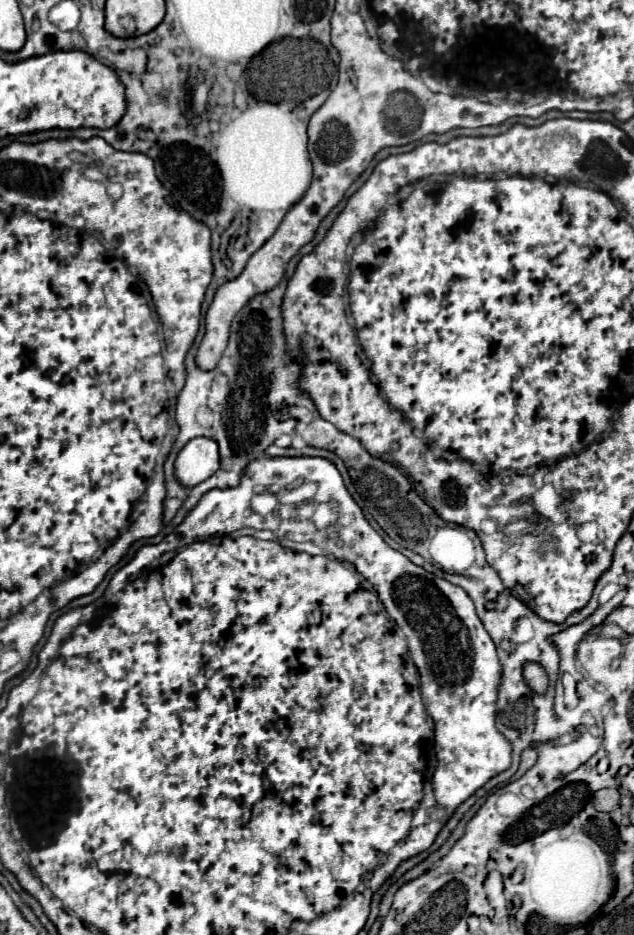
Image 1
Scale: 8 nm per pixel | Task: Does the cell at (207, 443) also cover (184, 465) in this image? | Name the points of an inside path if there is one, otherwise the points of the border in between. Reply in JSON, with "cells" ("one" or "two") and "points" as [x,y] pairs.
{"cells":"one","points":[[204,447]]}

